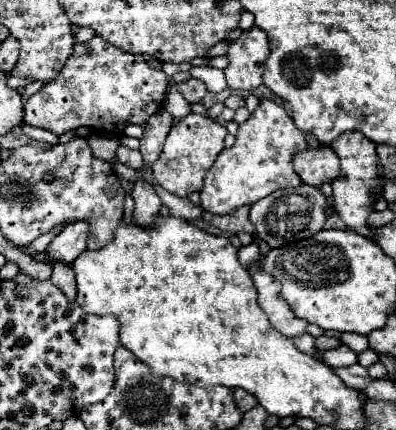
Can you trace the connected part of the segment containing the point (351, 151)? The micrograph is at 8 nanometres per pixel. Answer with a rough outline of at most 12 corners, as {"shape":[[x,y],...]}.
{"shape":[[344,132],[330,148],[340,158],[332,180],[344,224],[376,240],[366,220],[380,184],[376,144]]}

